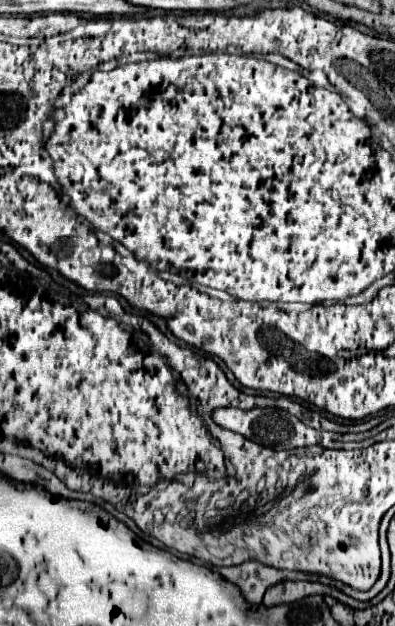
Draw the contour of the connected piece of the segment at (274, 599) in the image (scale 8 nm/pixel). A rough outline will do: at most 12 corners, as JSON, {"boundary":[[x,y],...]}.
{"boundary":[[282,580],[264,594],[264,606],[302,600],[310,594],[336,594],[320,582]]}

